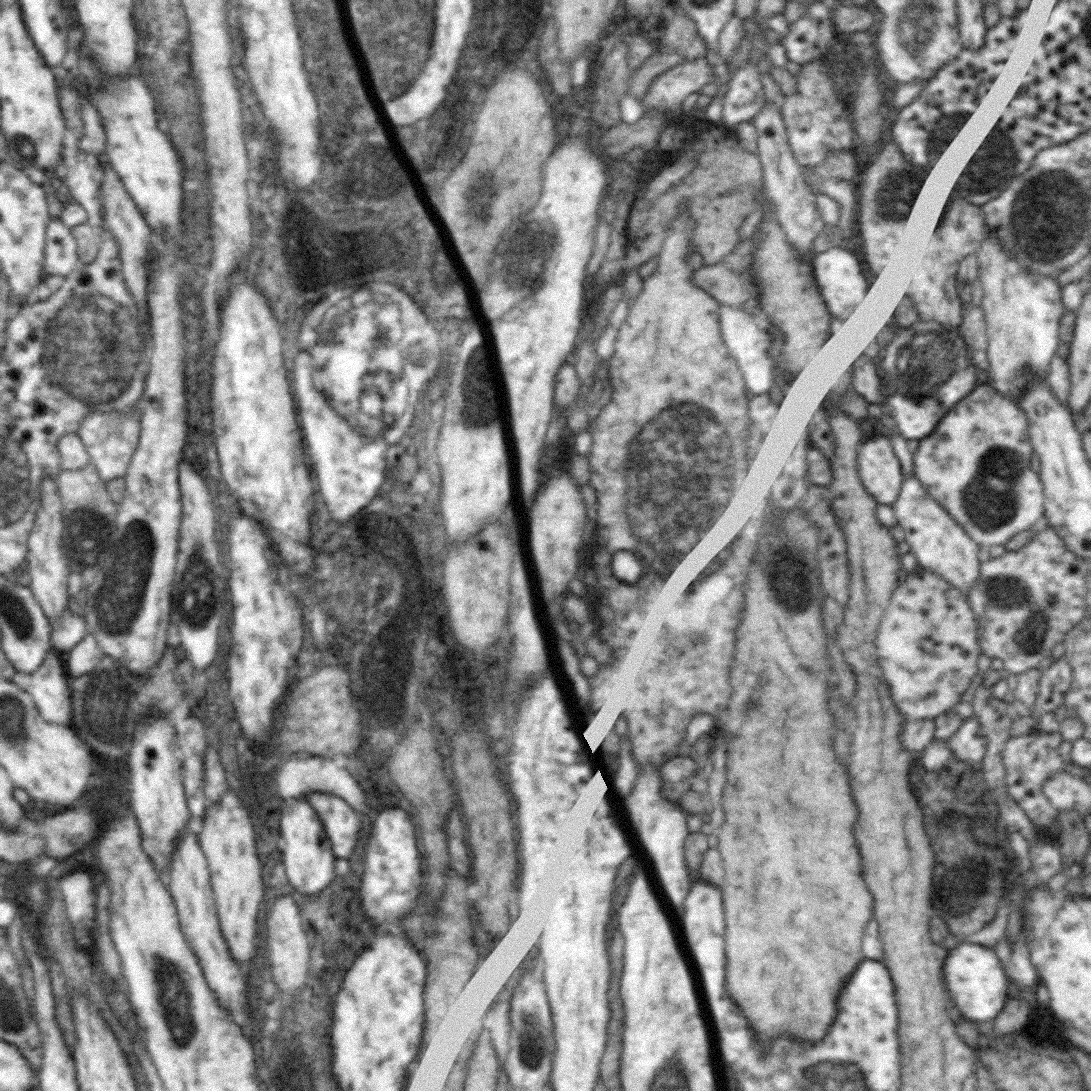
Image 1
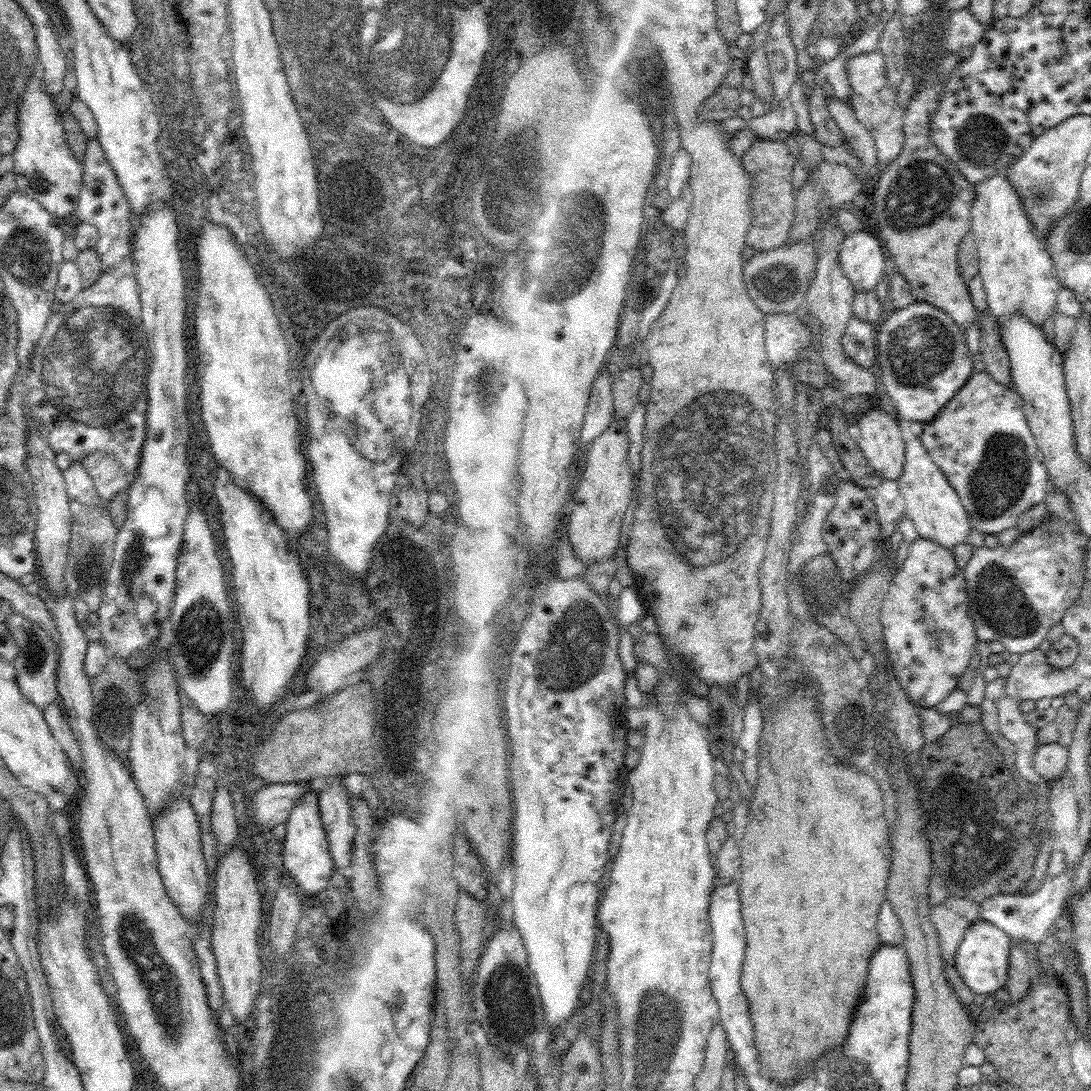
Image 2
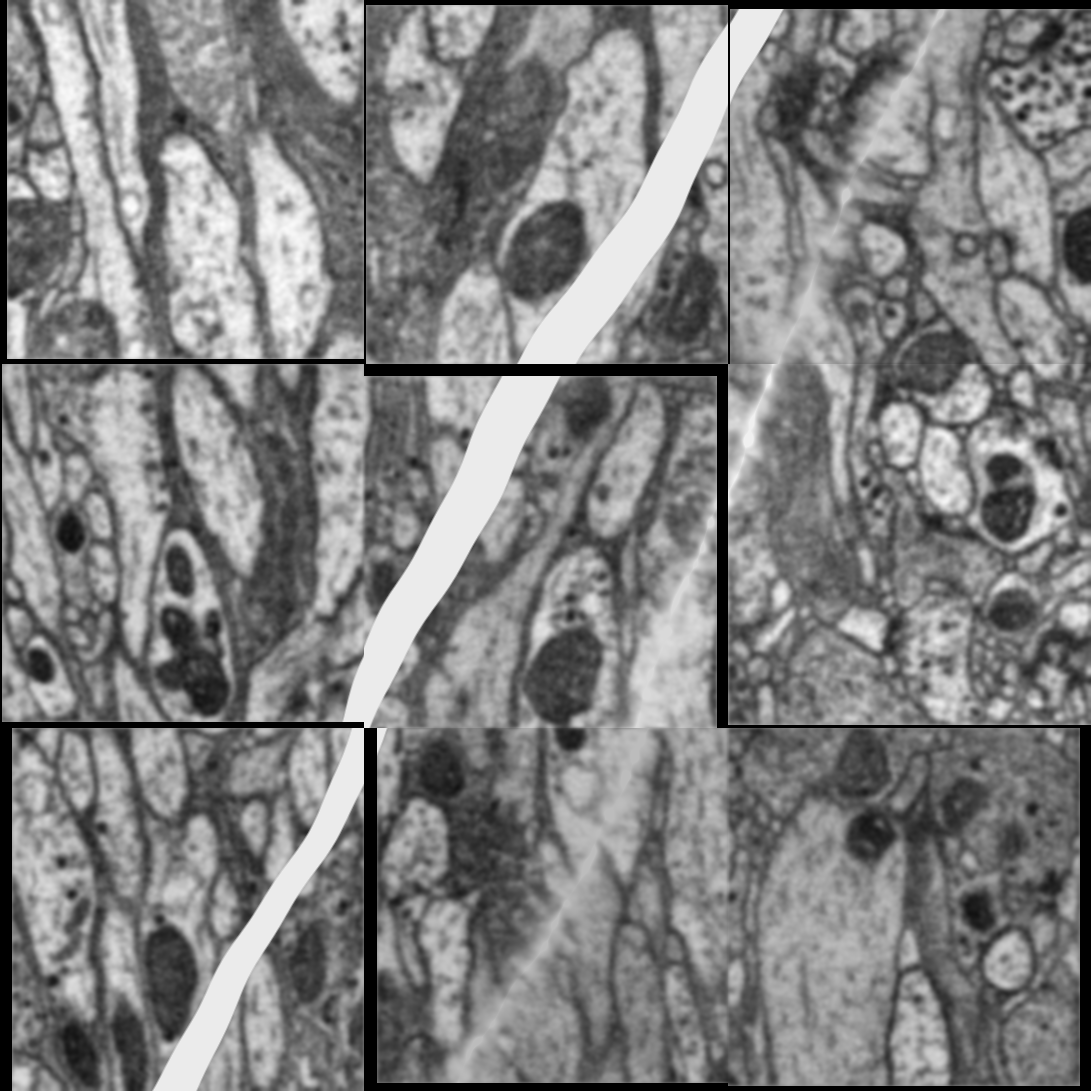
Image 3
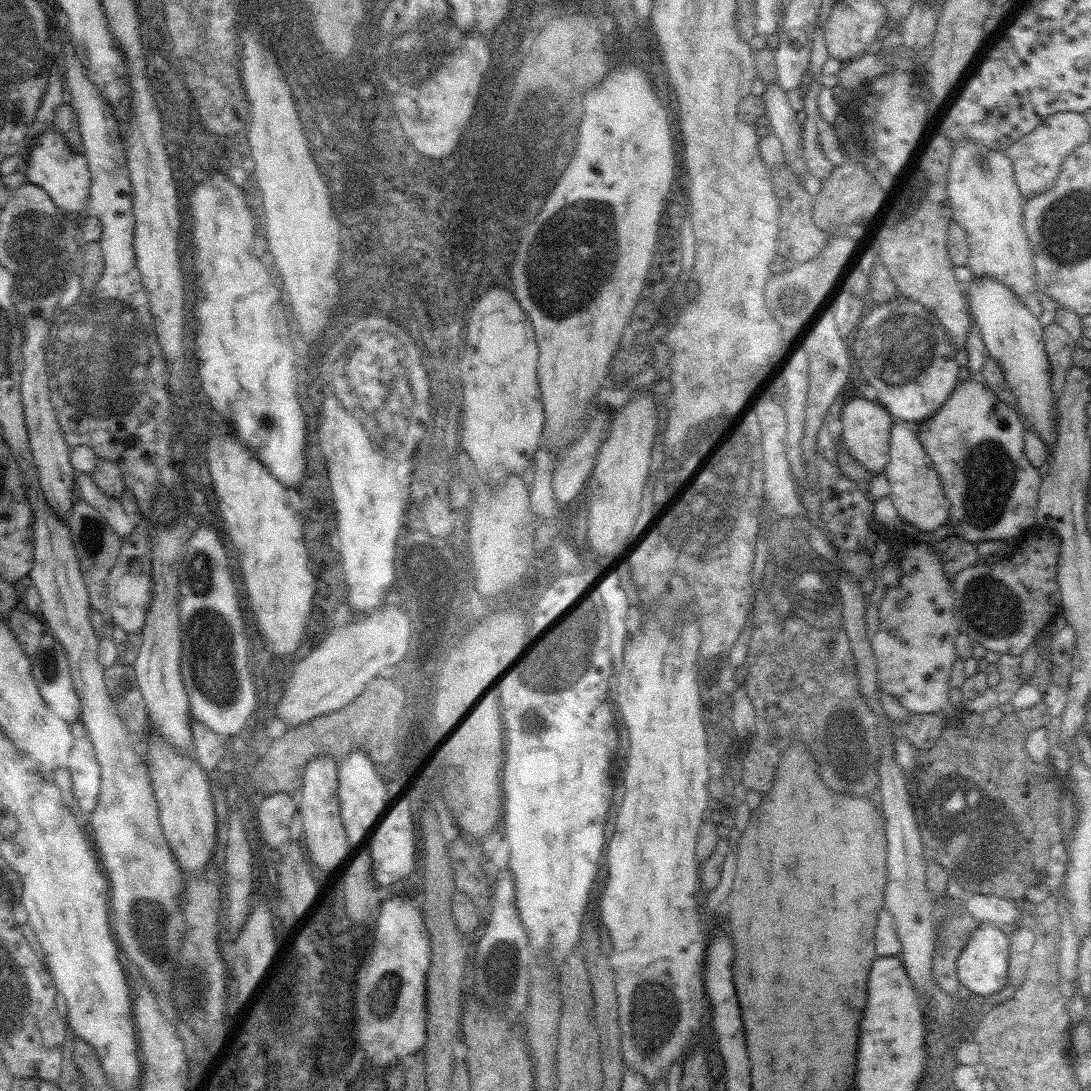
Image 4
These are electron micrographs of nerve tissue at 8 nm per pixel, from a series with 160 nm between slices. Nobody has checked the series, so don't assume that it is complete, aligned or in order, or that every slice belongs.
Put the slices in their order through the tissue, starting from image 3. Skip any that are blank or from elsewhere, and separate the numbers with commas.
3, 4, 2, 1

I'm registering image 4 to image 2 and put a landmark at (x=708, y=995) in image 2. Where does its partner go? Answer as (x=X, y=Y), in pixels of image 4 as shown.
(x=700, y=997)

